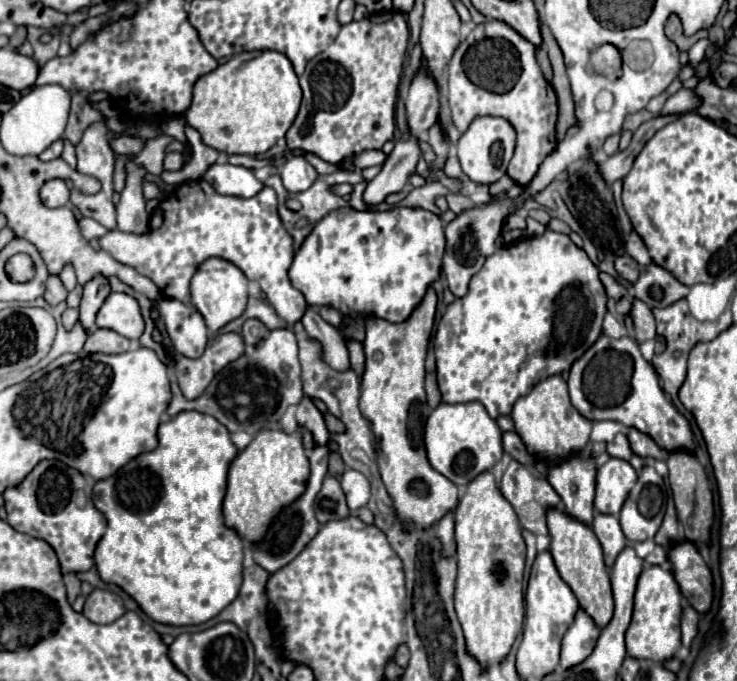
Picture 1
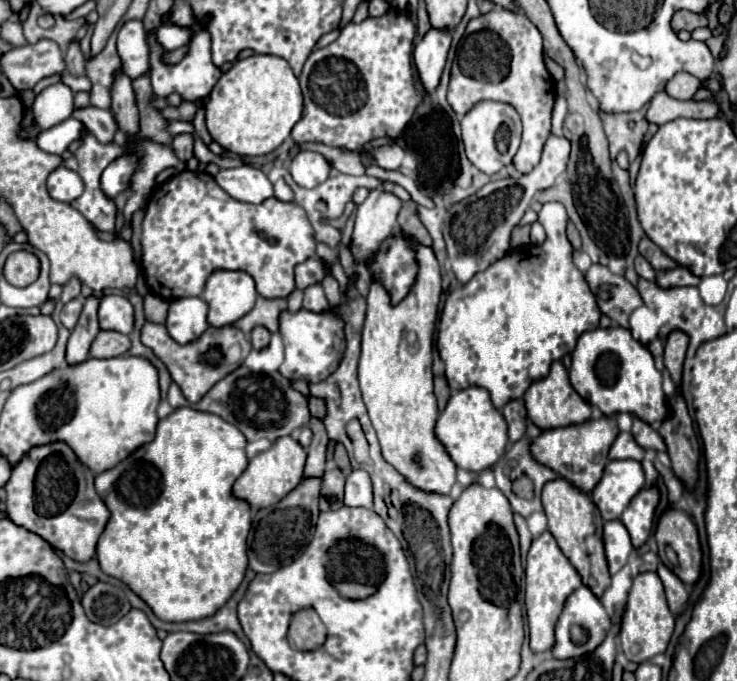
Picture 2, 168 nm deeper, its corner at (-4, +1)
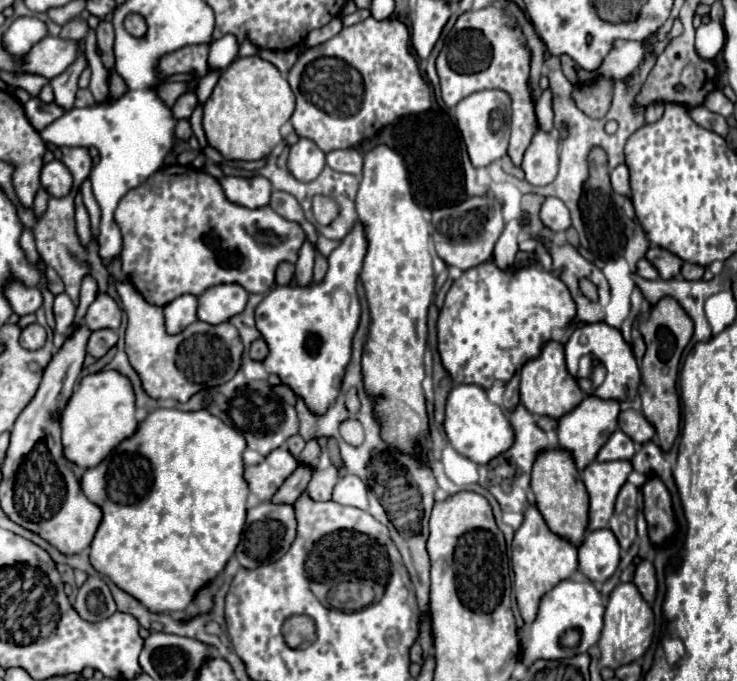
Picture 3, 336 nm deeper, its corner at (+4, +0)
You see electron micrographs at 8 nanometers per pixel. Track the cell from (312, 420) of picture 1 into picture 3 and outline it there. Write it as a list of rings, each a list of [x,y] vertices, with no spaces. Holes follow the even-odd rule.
[[[299,464],[297,470],[283,482],[283,486],[277,490],[273,496],[273,502],[285,502],[285,504],[295,504],[295,500],[305,492],[309,480],[313,476],[313,468],[307,464]]]

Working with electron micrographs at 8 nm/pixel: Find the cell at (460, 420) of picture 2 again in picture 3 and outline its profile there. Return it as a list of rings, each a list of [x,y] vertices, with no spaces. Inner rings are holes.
[[[459,384],[449,392],[443,430],[453,450],[475,464],[487,464],[513,444],[513,430],[503,408],[491,404],[487,392],[475,384]]]

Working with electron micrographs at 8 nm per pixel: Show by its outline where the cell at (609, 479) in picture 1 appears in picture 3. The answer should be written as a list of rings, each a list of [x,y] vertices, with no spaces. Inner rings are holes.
[[[615,460],[615,462],[591,462],[581,478],[589,492],[589,530],[599,530],[609,526],[609,518],[615,506],[615,498],[629,474],[633,472],[631,462]]]

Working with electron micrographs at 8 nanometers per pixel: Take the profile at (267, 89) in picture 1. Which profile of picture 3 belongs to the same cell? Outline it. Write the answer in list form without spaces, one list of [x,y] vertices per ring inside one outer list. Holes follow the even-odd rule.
[[[259,56],[237,58],[229,68],[221,72],[217,86],[203,106],[203,130],[207,134],[209,146],[219,150],[225,160],[261,160],[281,142],[281,126],[291,118],[293,110],[295,96],[289,88],[289,82],[271,62]]]

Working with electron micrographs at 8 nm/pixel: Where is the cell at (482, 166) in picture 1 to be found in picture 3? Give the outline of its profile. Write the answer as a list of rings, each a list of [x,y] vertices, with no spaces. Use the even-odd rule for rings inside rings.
[[[481,90],[467,98],[463,98],[455,106],[457,126],[467,146],[467,154],[475,168],[489,166],[495,160],[501,160],[507,154],[509,144],[509,116],[511,116],[511,100],[505,92],[499,90]]]

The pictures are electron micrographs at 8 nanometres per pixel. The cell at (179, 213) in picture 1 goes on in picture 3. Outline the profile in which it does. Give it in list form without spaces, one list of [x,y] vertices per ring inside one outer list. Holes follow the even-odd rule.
[[[171,164],[157,170],[141,186],[127,192],[117,210],[115,222],[121,228],[121,262],[129,282],[149,304],[169,304],[181,294],[199,296],[215,284],[241,284],[249,294],[263,294],[275,284],[275,272],[281,262],[293,262],[305,244],[305,232],[299,222],[285,220],[271,206],[255,210],[233,204],[225,198],[217,178],[191,166]]]

